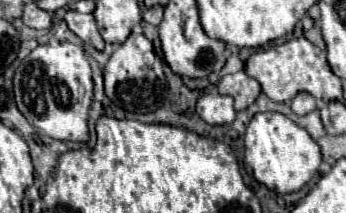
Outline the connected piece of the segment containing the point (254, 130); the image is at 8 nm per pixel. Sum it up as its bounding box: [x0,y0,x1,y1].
[244,113,322,195]

